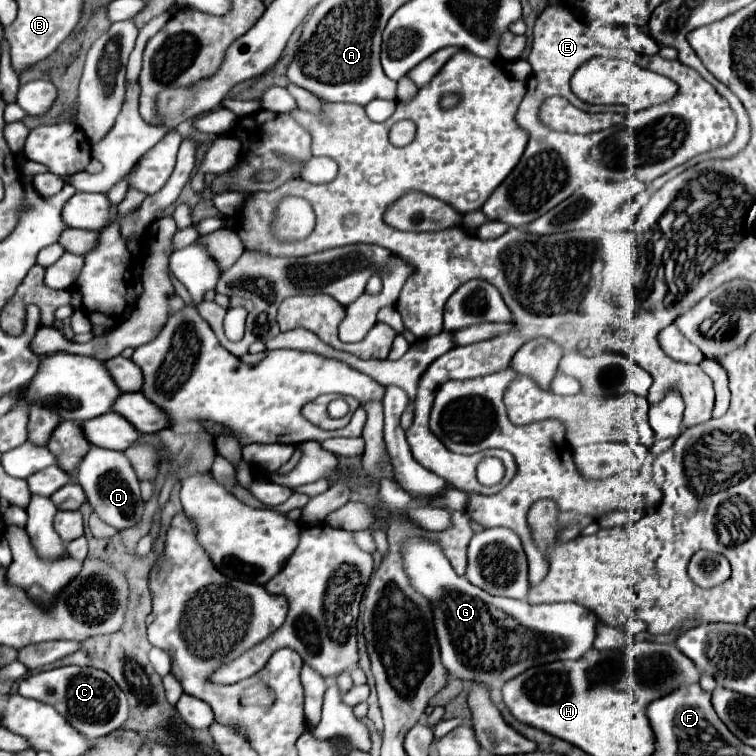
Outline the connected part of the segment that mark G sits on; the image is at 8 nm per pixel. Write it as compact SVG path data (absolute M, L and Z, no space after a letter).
M404 541L404 565L412 587L430 599L434 627L440 637L442 663L452 677L502 687L522 671L562 659L580 659L596 639L598 617L578 603L530 605L508 597L492 597L458 577L436 543Z

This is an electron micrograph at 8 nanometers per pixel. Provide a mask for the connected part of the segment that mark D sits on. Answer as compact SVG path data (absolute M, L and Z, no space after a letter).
M90 445L90 451L78 463L76 483L80 487L84 487L90 507L118 531L132 527L142 517L144 501L140 499L138 477L136 477L134 467L130 467L130 461L126 459L126 455L122 451L112 451L112 449L102 449L102 447Z

